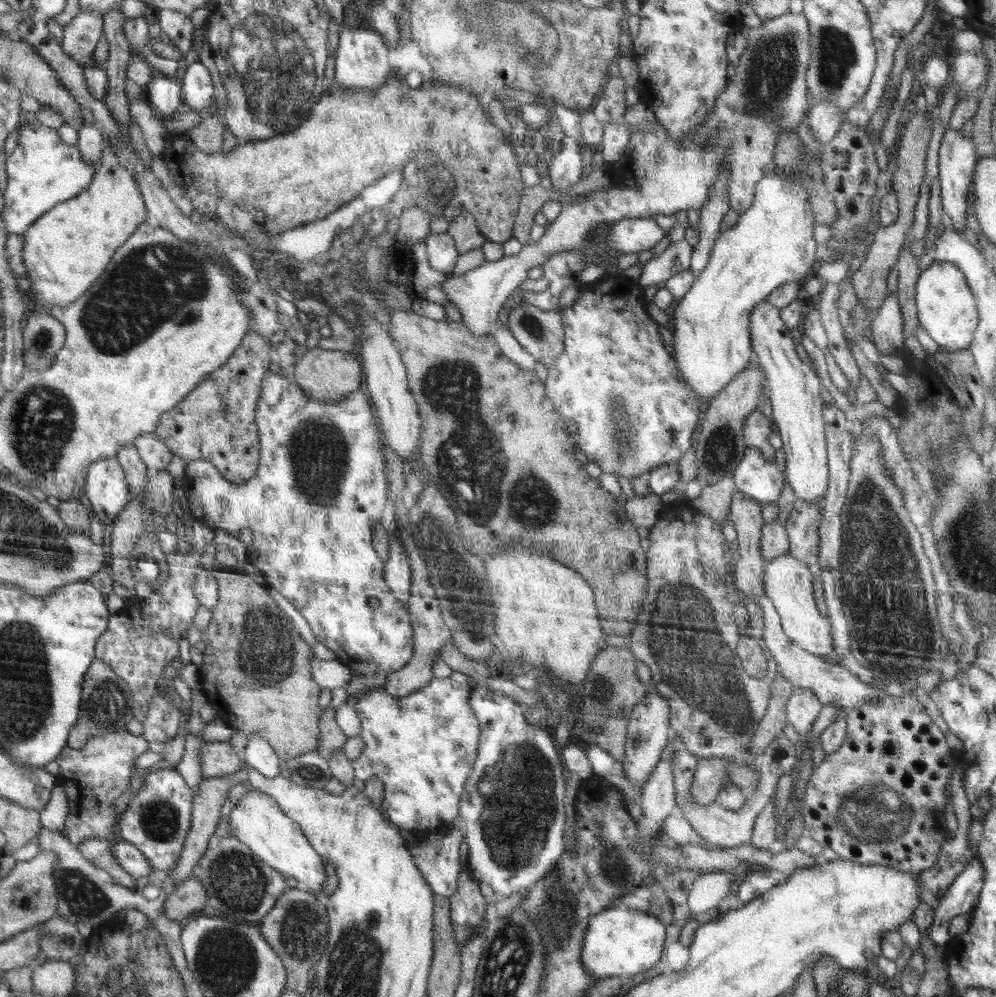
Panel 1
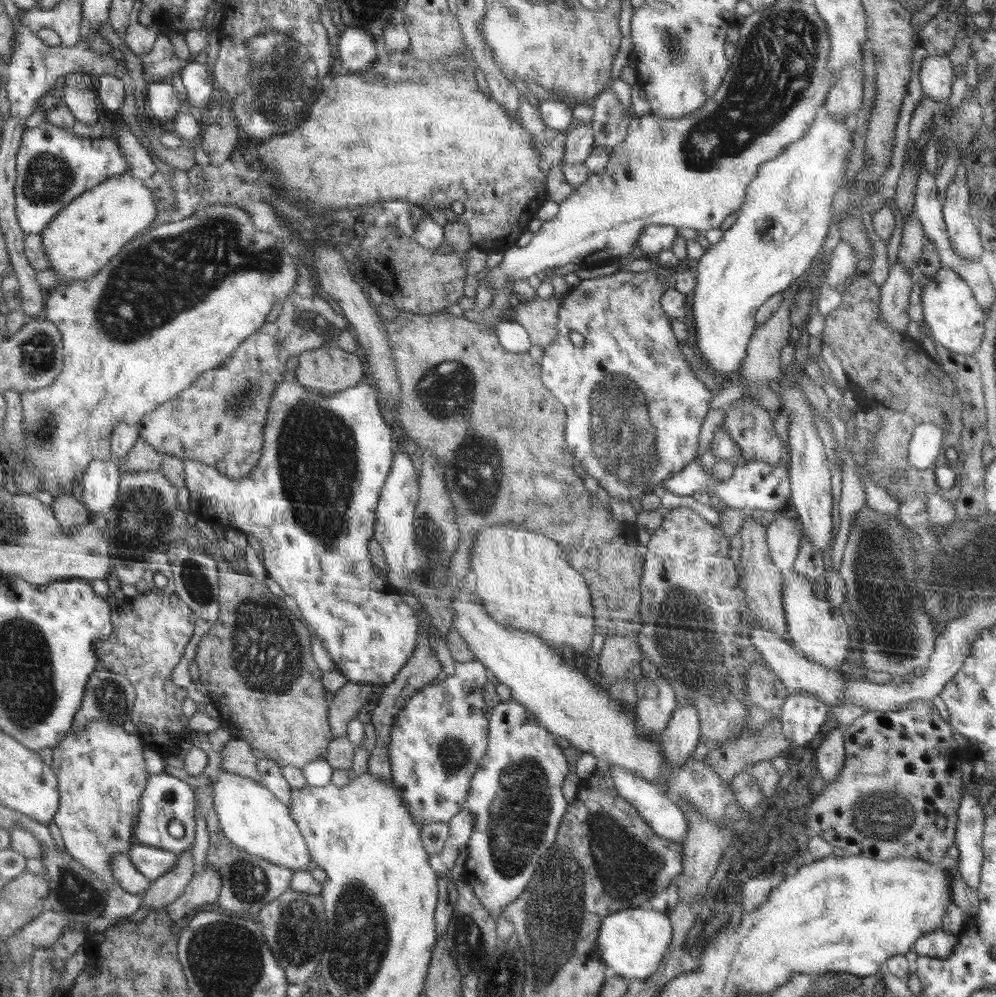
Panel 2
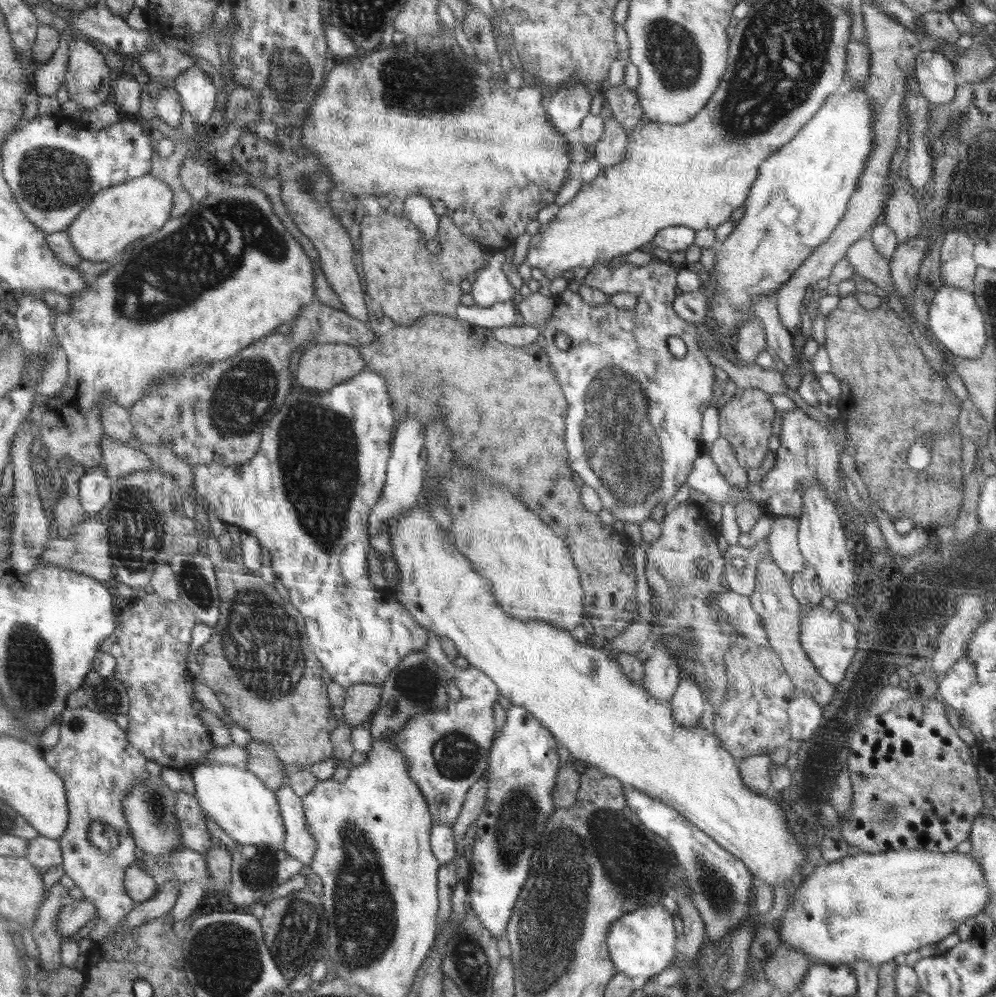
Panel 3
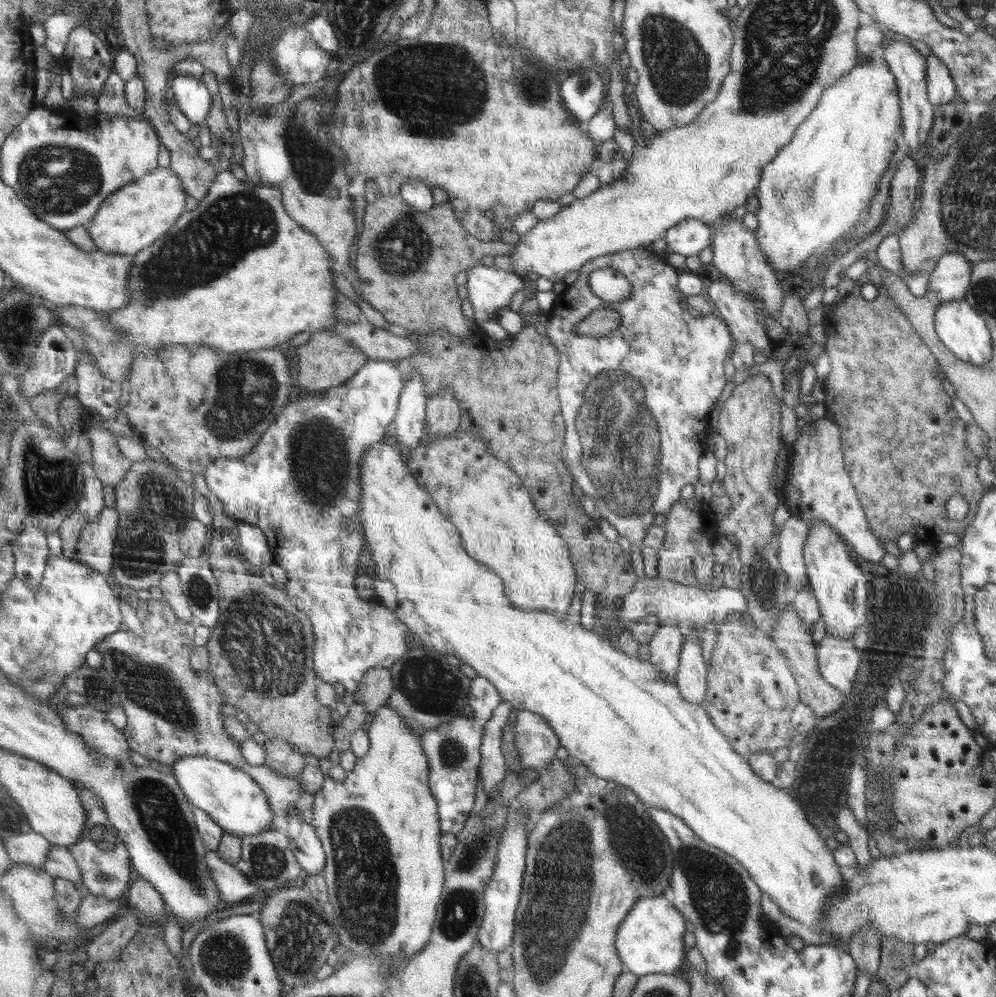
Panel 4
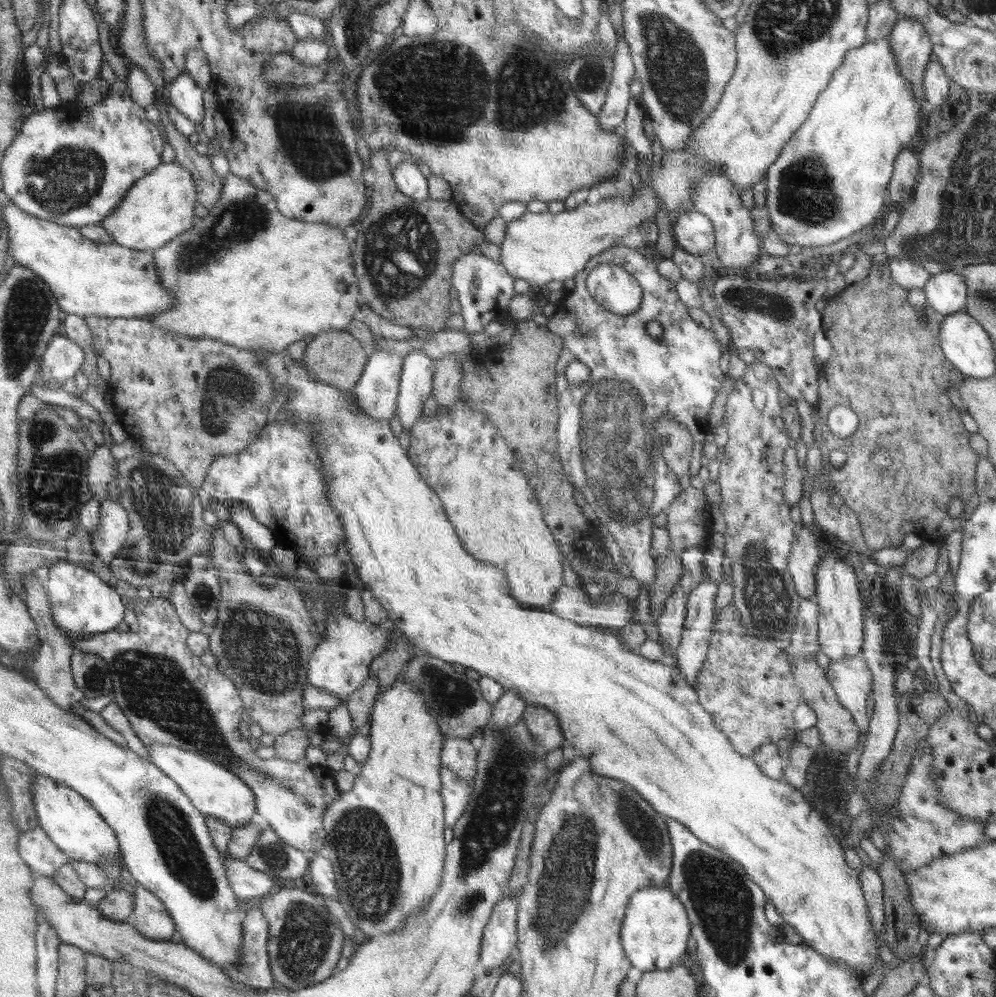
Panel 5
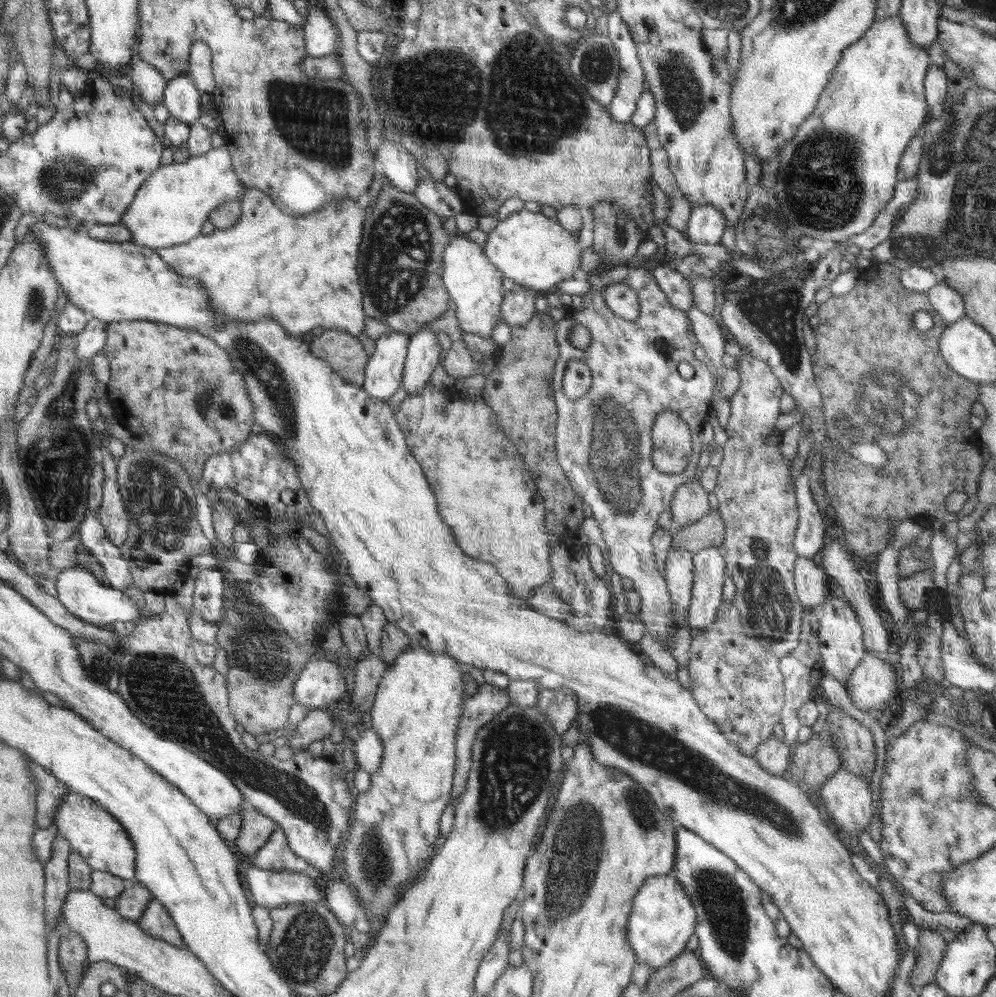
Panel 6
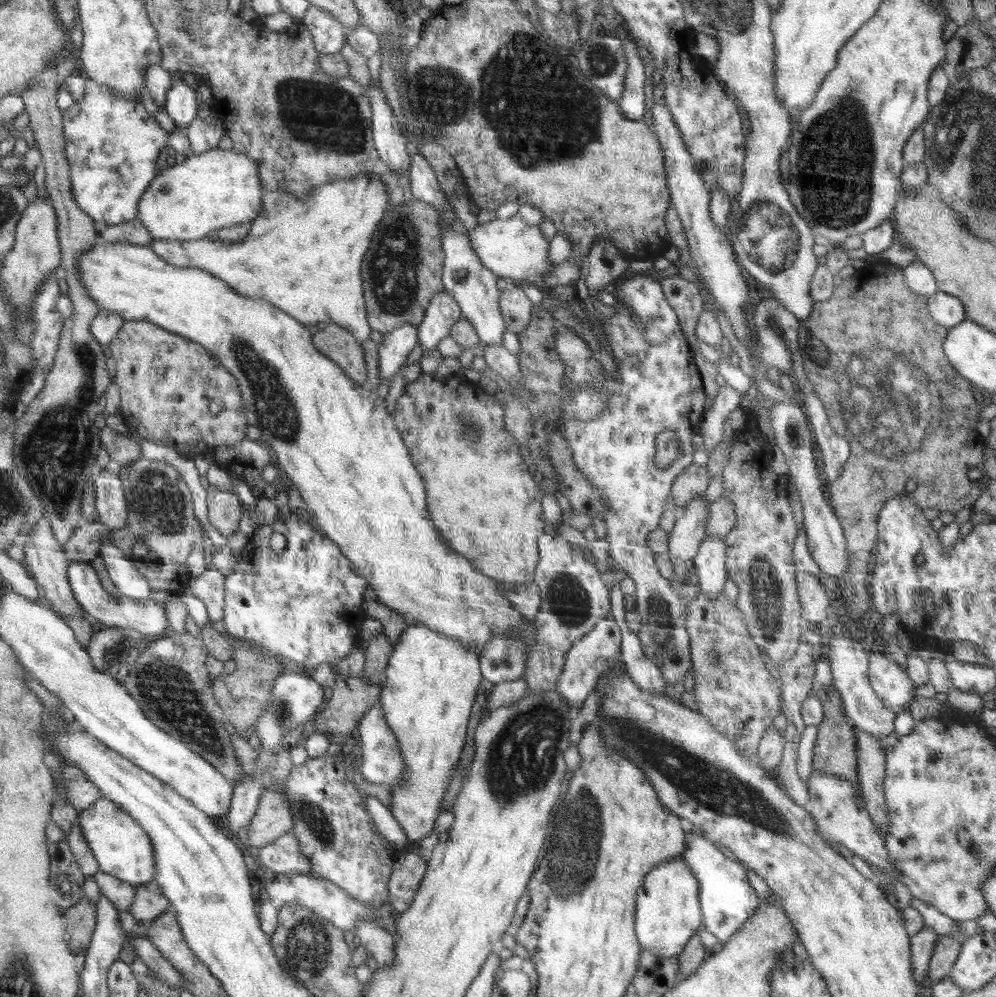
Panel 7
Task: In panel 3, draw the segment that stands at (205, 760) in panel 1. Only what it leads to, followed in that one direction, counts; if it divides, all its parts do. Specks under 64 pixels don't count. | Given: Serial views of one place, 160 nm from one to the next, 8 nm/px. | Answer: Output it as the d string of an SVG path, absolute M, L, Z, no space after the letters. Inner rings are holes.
M252 741L244 748L246 748L249 754L249 759L243 767L249 771L253 771L270 790L276 792L285 779L285 763L278 760L274 751L263 743Z

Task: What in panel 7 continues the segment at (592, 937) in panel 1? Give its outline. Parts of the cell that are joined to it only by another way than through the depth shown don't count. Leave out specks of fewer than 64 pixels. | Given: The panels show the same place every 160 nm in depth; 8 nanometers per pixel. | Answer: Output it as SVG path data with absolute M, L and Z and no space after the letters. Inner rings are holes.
M681 855L646 874L637 892L635 910L635 935L642 949L664 958L684 950L701 925L699 886Z

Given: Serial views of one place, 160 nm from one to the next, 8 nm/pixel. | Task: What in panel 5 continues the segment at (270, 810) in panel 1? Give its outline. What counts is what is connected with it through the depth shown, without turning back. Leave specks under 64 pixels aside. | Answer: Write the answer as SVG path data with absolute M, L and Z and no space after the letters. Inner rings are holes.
M153 743L146 746L150 762L159 766L188 795L189 799L202 814L221 818L232 827L249 822L257 812L255 794L233 771L207 759L205 755L178 748L178 746Z

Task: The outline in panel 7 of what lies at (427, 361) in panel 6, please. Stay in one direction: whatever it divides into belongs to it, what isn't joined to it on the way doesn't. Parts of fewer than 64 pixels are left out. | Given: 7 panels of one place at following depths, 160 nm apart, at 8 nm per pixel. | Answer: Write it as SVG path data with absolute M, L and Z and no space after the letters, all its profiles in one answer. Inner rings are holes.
M445 291L435 294L424 320L417 328L422 352L434 350L442 338L449 336L450 329L460 317L461 308L450 294Z

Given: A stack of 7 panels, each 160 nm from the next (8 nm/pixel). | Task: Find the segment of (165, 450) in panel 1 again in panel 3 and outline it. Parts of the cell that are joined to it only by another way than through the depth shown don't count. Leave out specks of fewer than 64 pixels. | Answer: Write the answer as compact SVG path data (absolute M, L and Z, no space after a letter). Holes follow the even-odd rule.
M103 436L101 446L101 465L112 482L138 470L149 470L153 464L138 447L120 443L109 436Z

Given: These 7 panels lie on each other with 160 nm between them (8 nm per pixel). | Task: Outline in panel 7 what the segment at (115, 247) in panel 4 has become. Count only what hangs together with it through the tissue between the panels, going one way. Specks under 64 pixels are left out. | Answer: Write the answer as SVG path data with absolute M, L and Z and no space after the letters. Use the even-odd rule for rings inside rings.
M214 148L208 150L207 152L192 155L184 160L182 164L176 164L175 166L164 167L162 174L158 174L158 178L154 178L148 186L148 190L142 194L142 198L137 206L137 213L135 218L143 223L144 228L148 229L152 240L178 240L178 241L188 241L188 240L198 240L206 238L209 232L213 230L218 230L224 227L229 227L232 225L237 225L240 223L251 223L256 220L261 214L261 208L264 206L265 190L262 189L262 180L260 174L260 166L258 163L254 163L254 159L244 154L236 154L234 150L220 150L220 148Z

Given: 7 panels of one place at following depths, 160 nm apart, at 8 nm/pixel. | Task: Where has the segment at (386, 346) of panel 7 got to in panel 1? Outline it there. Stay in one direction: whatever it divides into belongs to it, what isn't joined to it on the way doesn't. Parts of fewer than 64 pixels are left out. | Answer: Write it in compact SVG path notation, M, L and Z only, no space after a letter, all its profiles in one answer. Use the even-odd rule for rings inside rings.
M278 371L266 375L266 382L261 384L262 402L258 402L258 428L262 430L262 466L258 465L258 474L254 473L244 484L231 483L229 479L222 476L213 462L209 460L198 459L195 461L187 461L185 473L182 476L184 482L183 491L185 498L189 502L189 508L196 521L205 522L214 529L224 529L226 532L237 534L242 528L250 528L252 530L253 542L247 548L247 563L255 566L265 578L265 582L270 588L278 590L278 592L292 606L296 606L296 610L302 614L317 641L333 650L336 660L340 664L344 664L353 676L368 676L379 672L384 676L390 676L394 672L404 668L413 655L413 629L410 621L409 608L404 607L397 596L389 589L388 583L385 581L385 565L386 562L378 558L374 546L372 546L374 526L378 524L382 510L384 510L384 502L388 500L388 481L385 473L386 463L384 462L384 447L386 444L380 444L380 436L378 436L378 426L376 420L372 416L372 408L364 396L362 390L356 390L346 396L342 401L336 403L326 403L322 400L313 399L311 394L304 394L303 390L296 382L289 381ZM369 599L378 599L379 606L376 609L369 607Z

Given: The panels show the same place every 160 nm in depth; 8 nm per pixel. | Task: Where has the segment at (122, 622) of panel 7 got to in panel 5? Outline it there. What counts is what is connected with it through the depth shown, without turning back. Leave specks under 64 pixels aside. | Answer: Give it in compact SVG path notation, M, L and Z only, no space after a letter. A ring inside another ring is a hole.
M60 561L49 568L48 581L44 587L51 605L50 613L54 627L67 641L84 639L97 633L106 633L121 625L124 617L124 604L120 596L94 571L86 570L77 564Z

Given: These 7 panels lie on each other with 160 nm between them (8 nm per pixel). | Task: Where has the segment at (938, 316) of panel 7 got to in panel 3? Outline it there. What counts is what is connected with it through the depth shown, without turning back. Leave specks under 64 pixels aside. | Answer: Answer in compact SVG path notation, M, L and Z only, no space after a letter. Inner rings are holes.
M950 229L942 238L940 273L944 285L966 289L972 284L978 268L972 253L974 244L960 229Z

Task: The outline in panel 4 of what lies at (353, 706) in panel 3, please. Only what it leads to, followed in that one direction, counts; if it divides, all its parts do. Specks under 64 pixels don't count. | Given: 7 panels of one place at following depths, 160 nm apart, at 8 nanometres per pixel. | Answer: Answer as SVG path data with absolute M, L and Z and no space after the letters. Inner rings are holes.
M378 666L365 675L360 688L353 692L354 703L361 702L365 711L372 716L385 705L393 690L390 669Z

